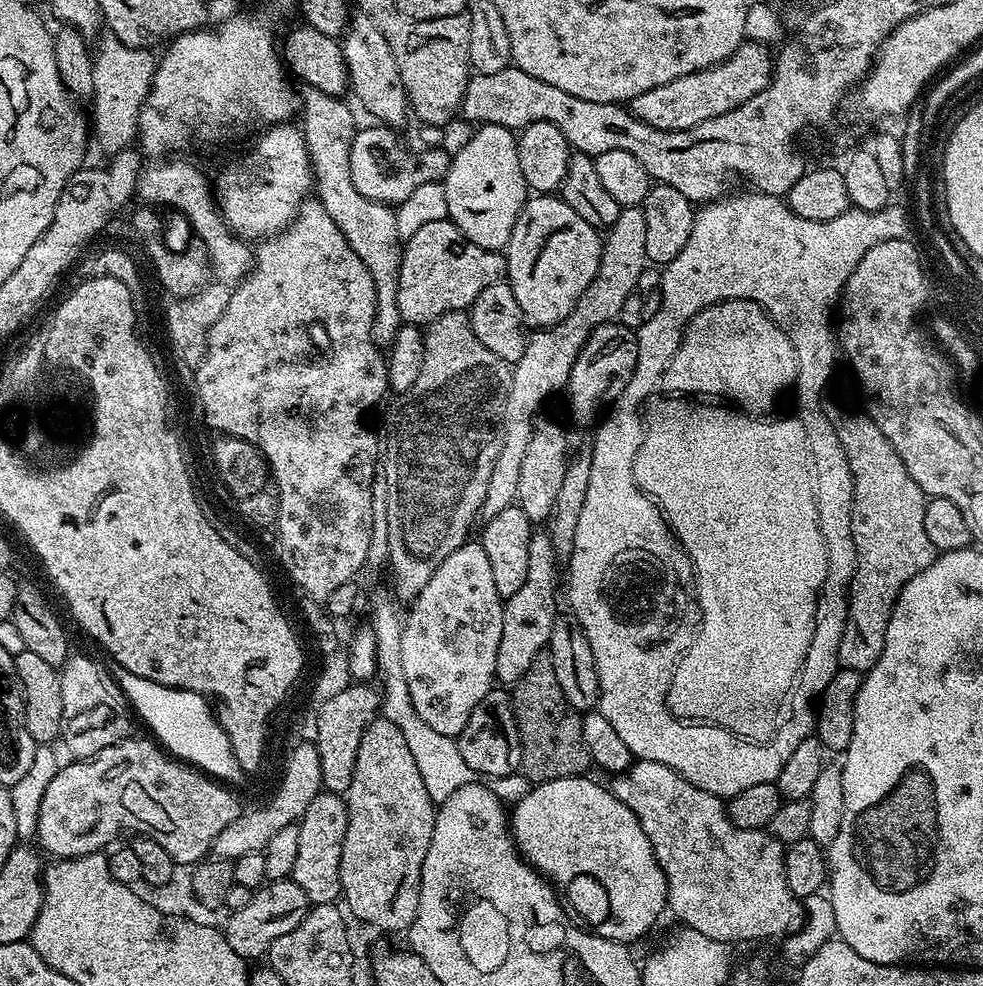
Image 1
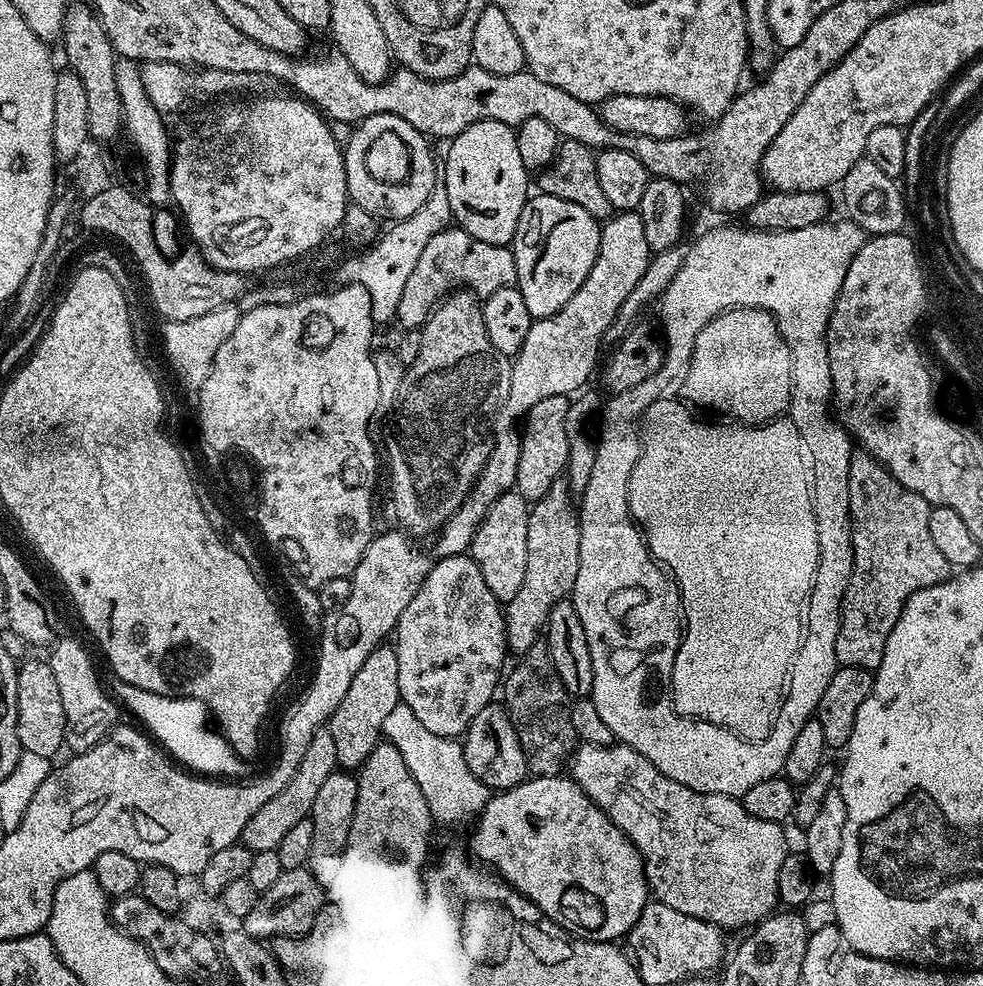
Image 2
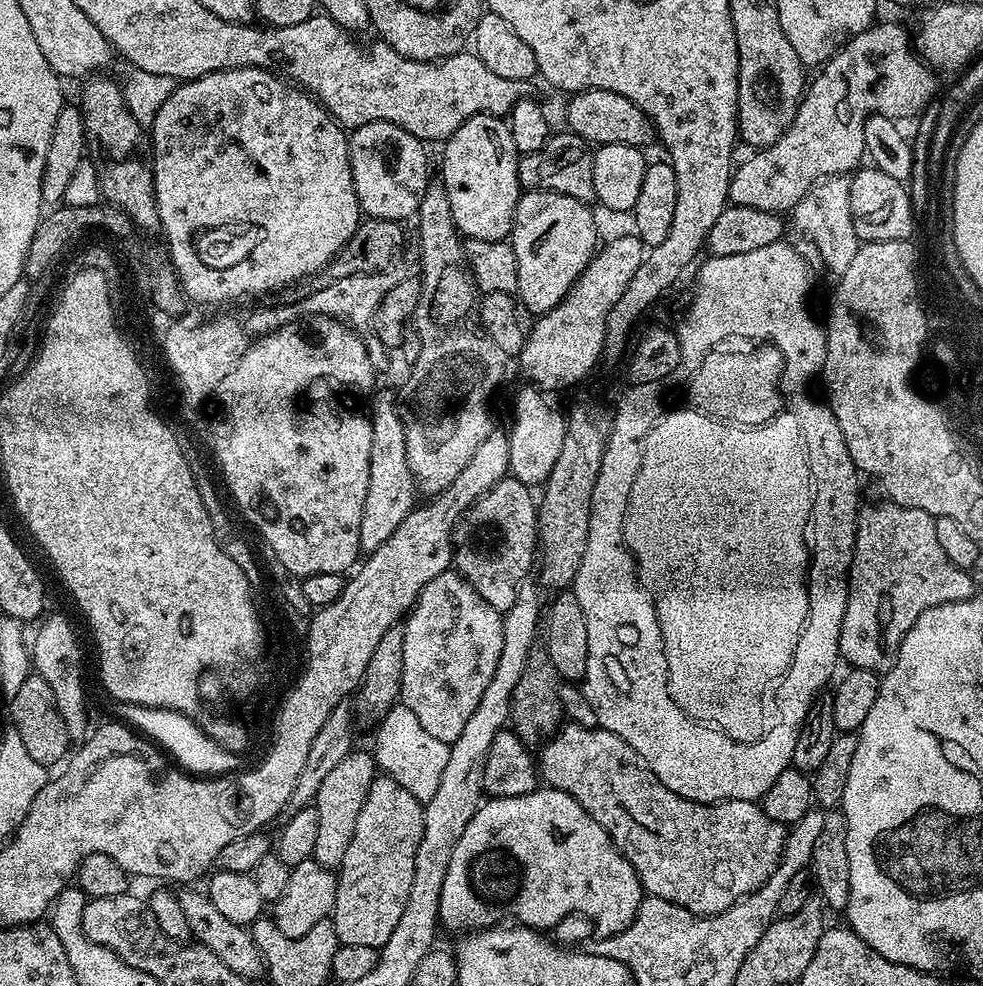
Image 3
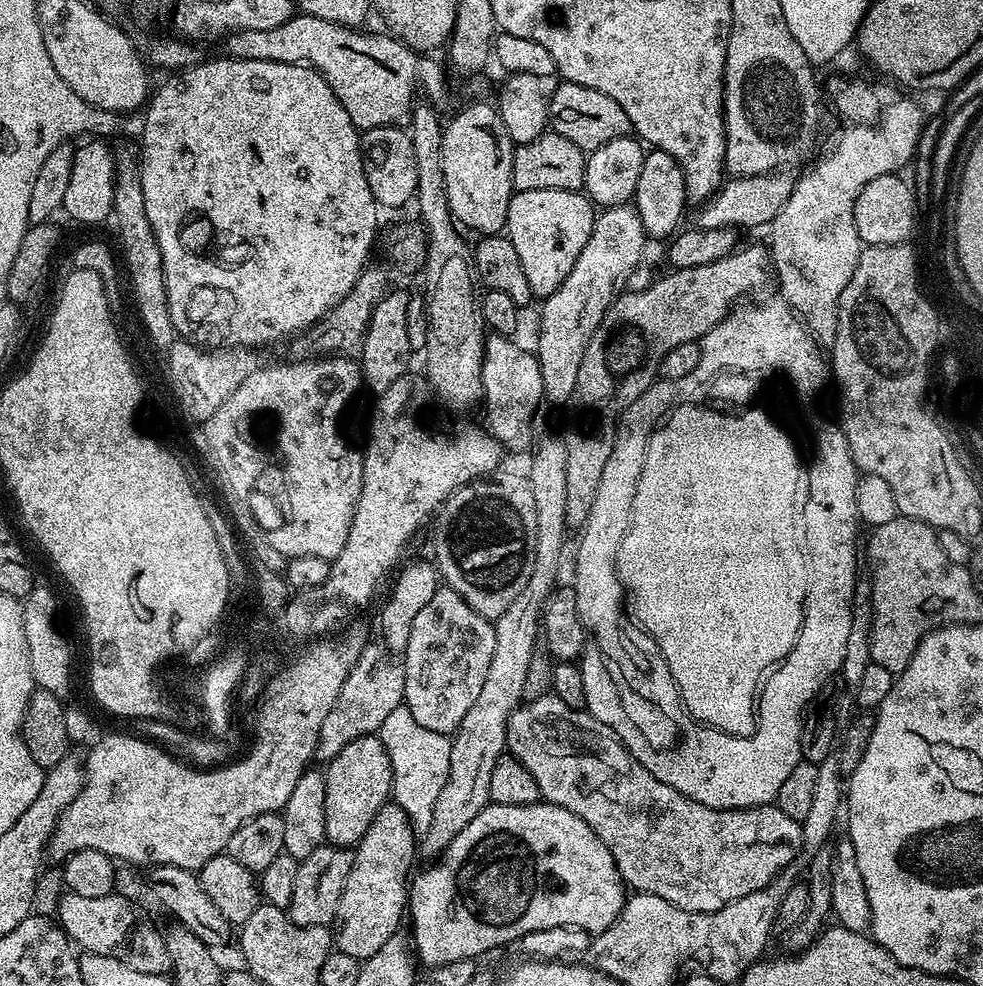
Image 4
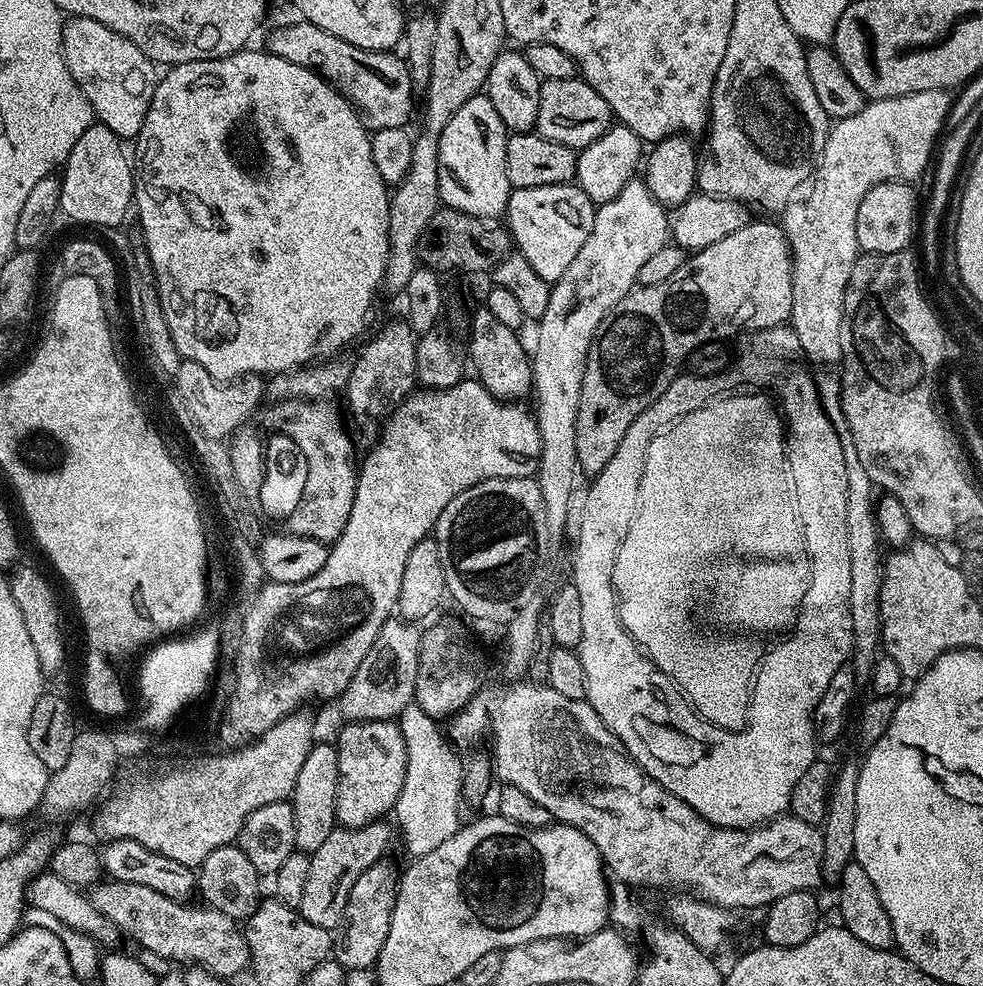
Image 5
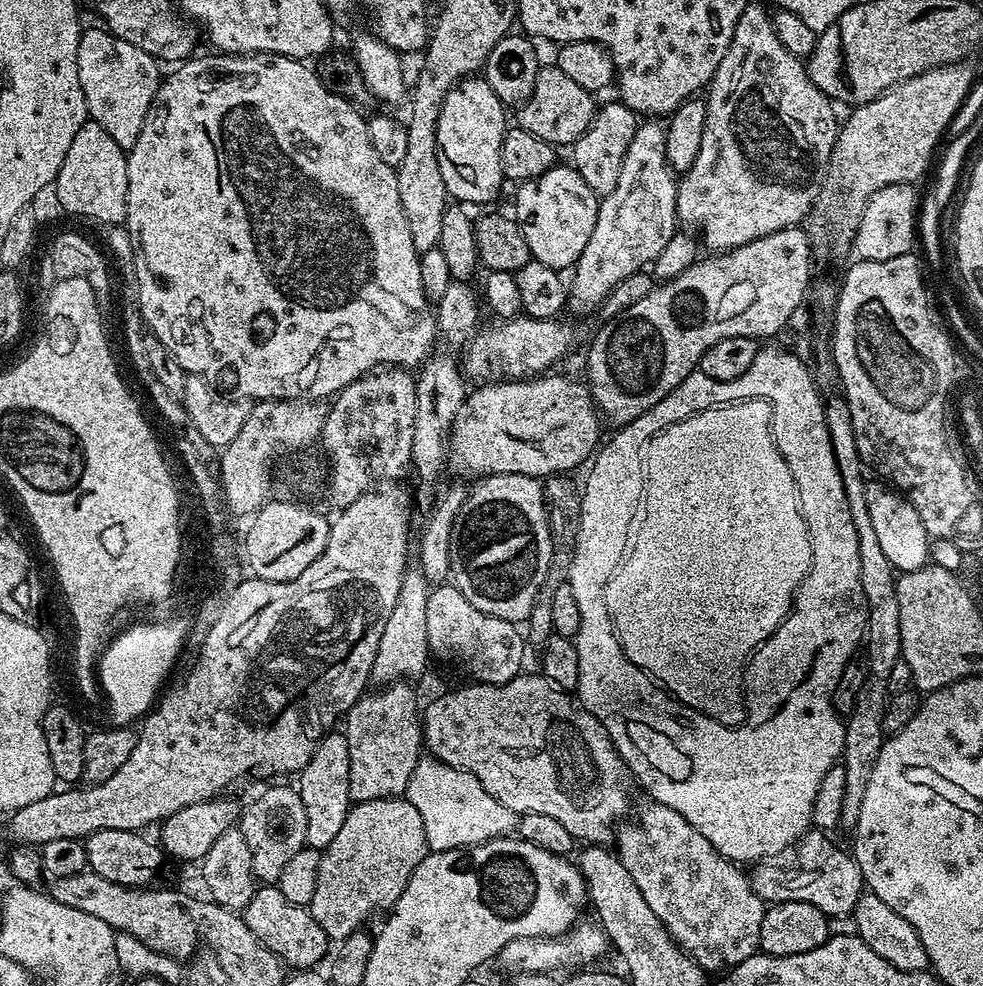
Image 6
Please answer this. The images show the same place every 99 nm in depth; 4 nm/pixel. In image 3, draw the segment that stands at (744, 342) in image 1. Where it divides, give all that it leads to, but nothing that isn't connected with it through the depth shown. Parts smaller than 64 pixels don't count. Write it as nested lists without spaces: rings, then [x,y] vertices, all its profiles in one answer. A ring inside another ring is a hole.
[[[771,346],[757,348],[760,348],[757,352],[720,352],[724,350],[709,352],[708,357],[702,362],[702,366],[698,366],[698,370],[693,374],[691,380],[687,381],[687,403],[696,411],[704,413],[705,416],[711,416],[714,420],[741,424],[744,428],[758,426],[768,420],[773,420],[782,408],[782,381],[785,379],[784,355]]]

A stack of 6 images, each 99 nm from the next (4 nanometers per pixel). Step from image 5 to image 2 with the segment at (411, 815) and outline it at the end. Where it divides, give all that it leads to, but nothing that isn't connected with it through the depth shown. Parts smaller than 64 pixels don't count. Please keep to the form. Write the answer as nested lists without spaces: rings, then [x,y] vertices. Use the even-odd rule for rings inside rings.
[[[401,702],[394,706],[394,710],[390,710],[382,736],[387,743],[396,747],[398,754],[402,754],[402,762],[406,762],[410,774],[414,774],[414,782],[418,782],[418,790],[422,790],[437,825],[452,824],[471,812],[479,813],[488,803],[490,790],[482,781],[474,778],[474,774],[470,774],[463,743],[451,736],[434,734],[434,730],[426,730],[410,706]]]

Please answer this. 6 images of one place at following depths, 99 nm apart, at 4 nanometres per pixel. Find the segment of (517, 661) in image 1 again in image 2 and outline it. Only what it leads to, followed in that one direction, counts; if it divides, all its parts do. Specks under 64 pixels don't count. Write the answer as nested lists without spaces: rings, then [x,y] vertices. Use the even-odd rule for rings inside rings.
[[[561,478],[546,490],[542,498],[538,498],[528,509],[528,525],[526,526],[526,578],[522,578],[522,587],[518,594],[507,601],[504,613],[504,639],[509,653],[523,654],[531,650],[541,639],[548,622],[548,612],[559,600],[565,599],[574,586],[574,578],[578,578],[578,550],[580,549],[580,517],[578,504],[574,494],[568,488],[567,479]]]

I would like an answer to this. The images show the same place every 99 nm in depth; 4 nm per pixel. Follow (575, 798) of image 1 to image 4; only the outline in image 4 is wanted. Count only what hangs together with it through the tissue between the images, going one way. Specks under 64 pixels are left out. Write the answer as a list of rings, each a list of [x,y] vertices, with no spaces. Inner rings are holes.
[[[489,802],[469,822],[466,830],[462,830],[462,834],[458,834],[458,838],[454,838],[454,842],[450,842],[450,846],[444,851],[439,863],[429,864],[432,864],[429,868],[422,869],[420,873],[417,871],[411,877],[406,905],[407,919],[409,921],[412,919],[410,940],[414,945],[415,955],[418,957],[419,963],[428,964],[429,969],[442,966],[446,962],[476,960],[483,952],[488,952],[491,948],[500,948],[503,944],[510,943],[511,940],[520,942],[524,935],[532,934],[535,931],[550,930],[551,927],[572,927],[580,928],[591,934],[600,933],[618,918],[626,899],[625,882],[618,874],[618,866],[614,866],[614,858],[610,854],[610,850],[606,850],[606,842],[602,842],[602,838],[598,838],[598,834],[594,834],[594,830],[590,830],[590,826],[586,826],[586,822],[582,822],[582,818],[578,818],[578,814],[570,814],[570,810],[547,802],[530,806],[502,806]]]

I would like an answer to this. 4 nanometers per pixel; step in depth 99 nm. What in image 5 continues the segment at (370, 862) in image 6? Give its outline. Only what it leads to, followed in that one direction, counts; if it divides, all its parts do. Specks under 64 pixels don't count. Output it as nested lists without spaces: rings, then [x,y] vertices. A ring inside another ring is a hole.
[[[375,820],[372,824],[357,828],[337,826],[330,838],[326,838],[326,842],[322,842],[322,846],[318,846],[318,850],[311,853],[310,875],[307,877],[298,909],[302,918],[306,918],[306,922],[314,922],[314,926],[329,930],[339,929],[354,882],[358,882],[358,878],[366,870],[370,870],[370,866],[389,855],[387,852],[392,844],[392,832],[394,836],[393,825],[384,820]]]

